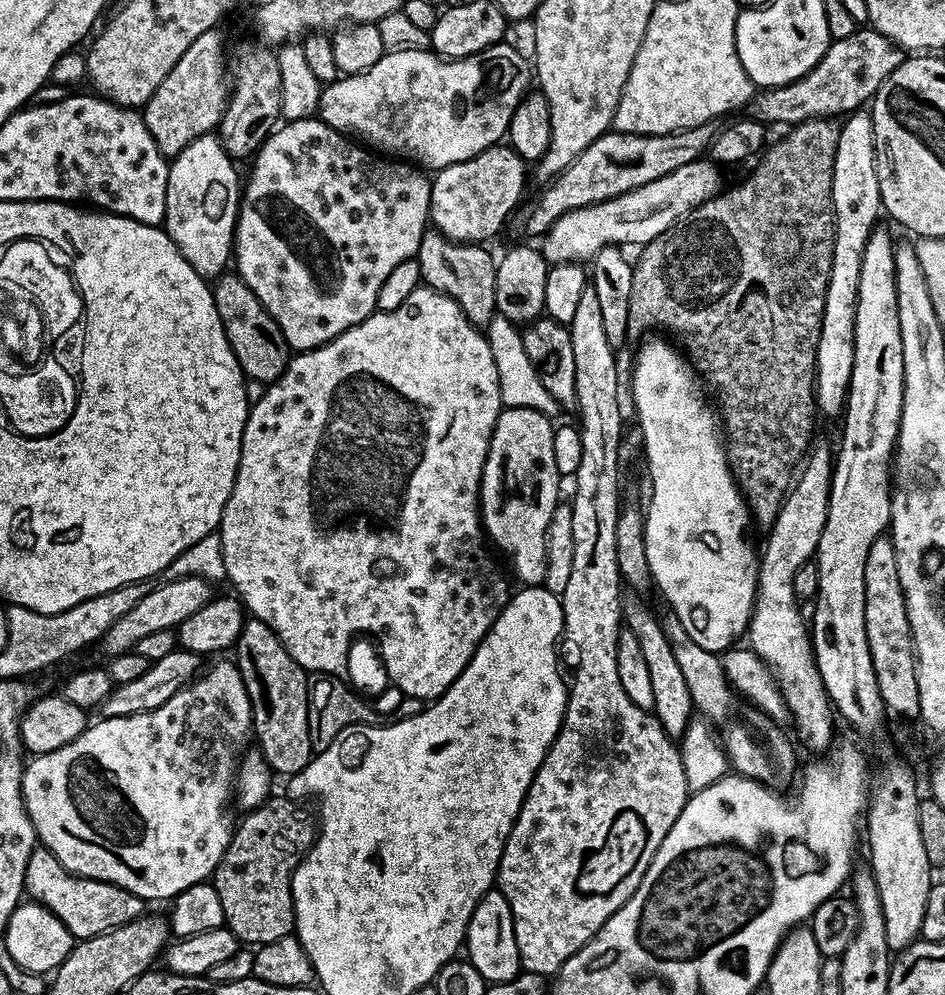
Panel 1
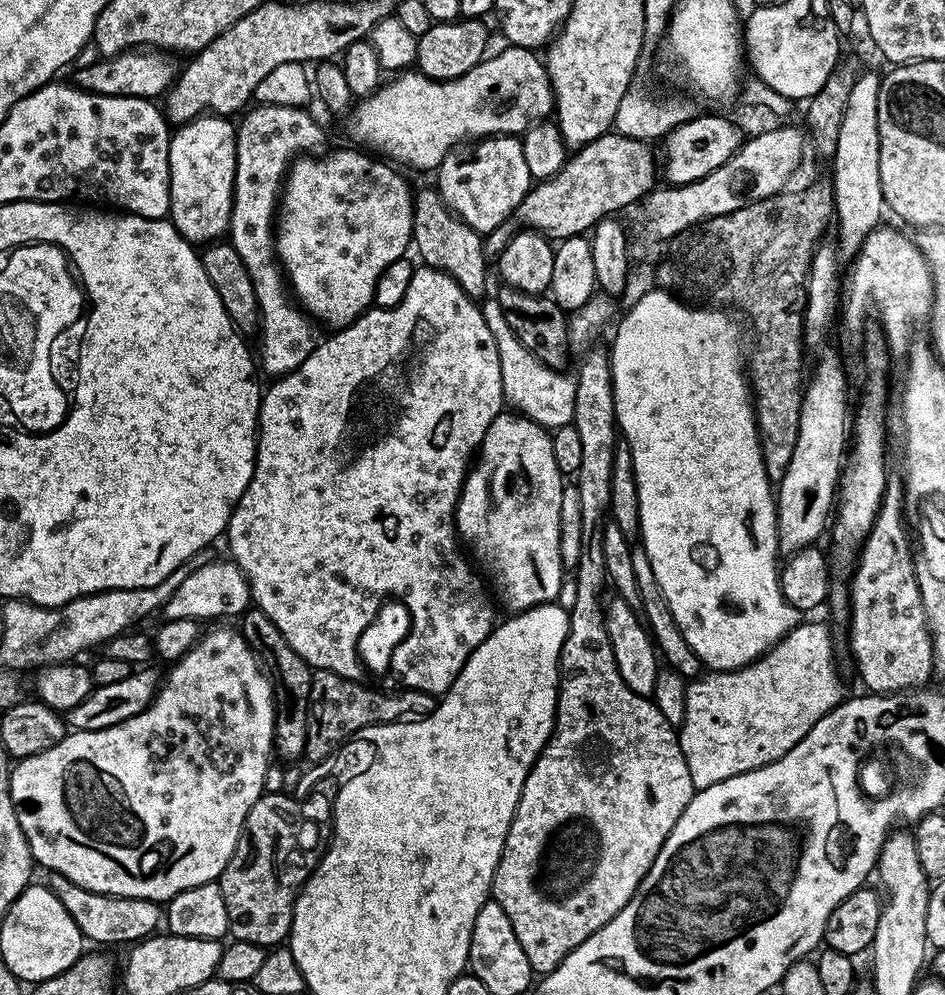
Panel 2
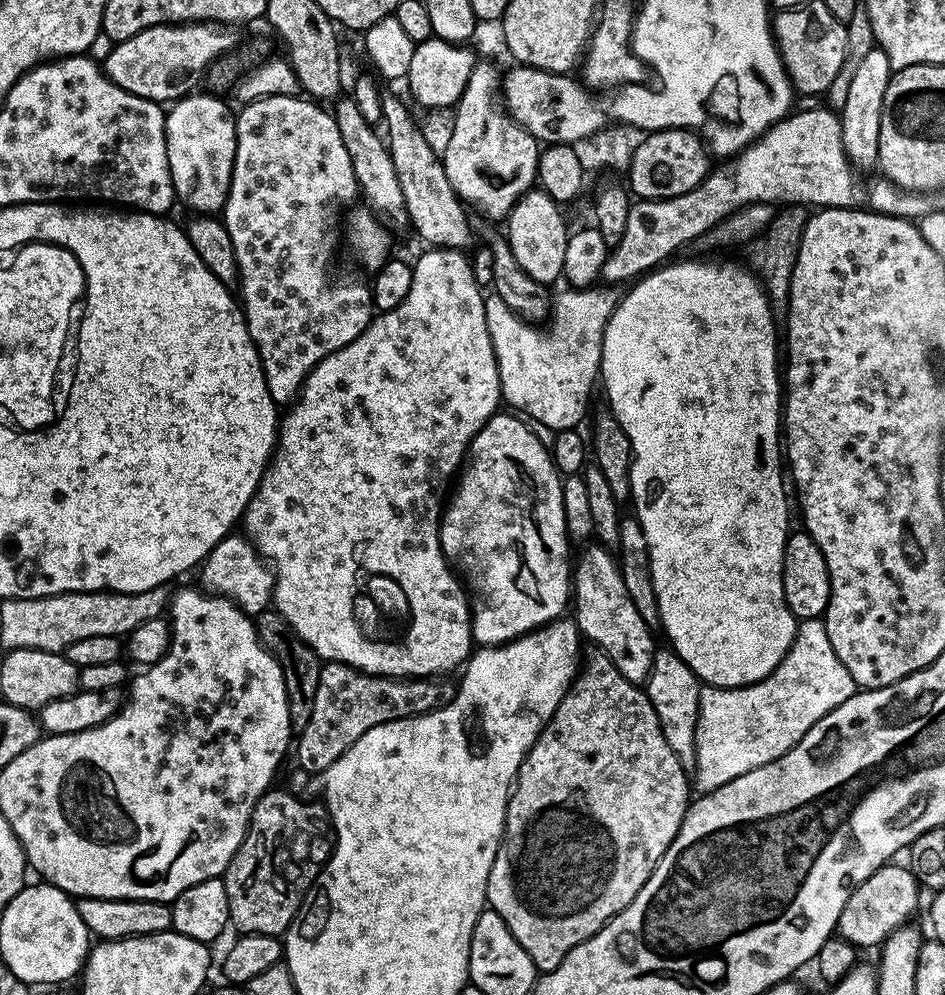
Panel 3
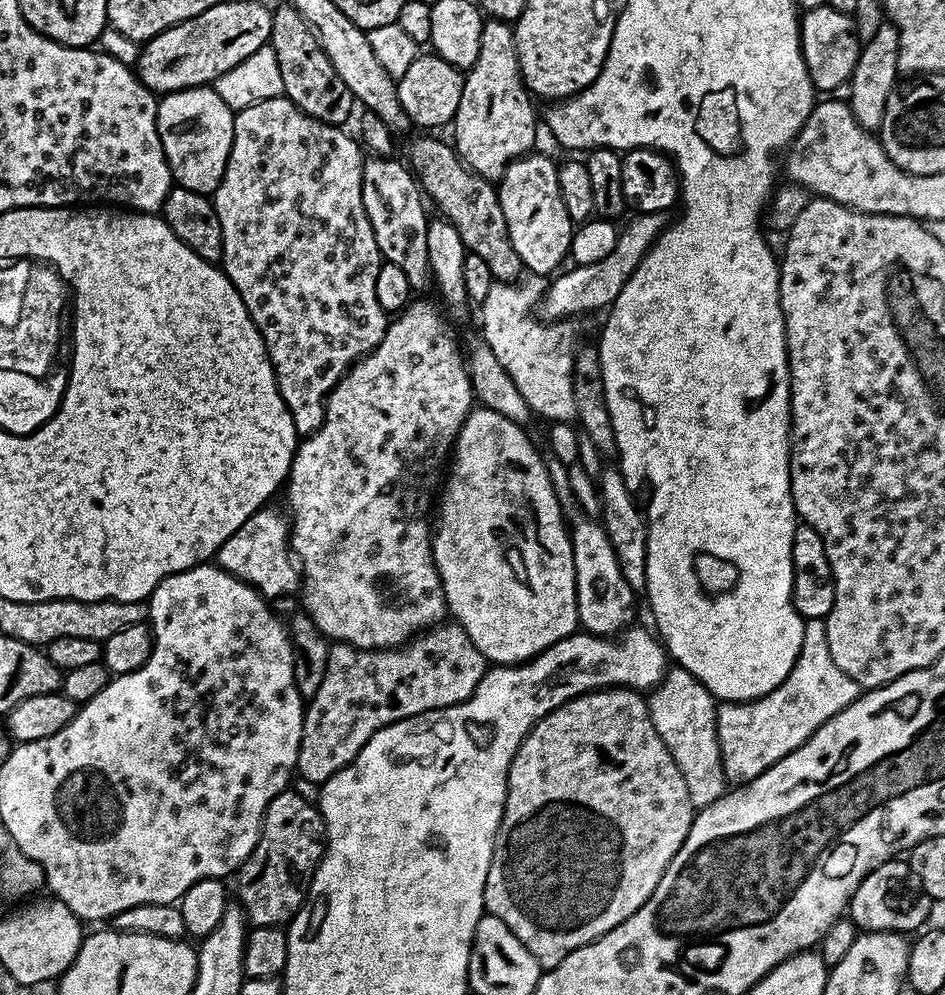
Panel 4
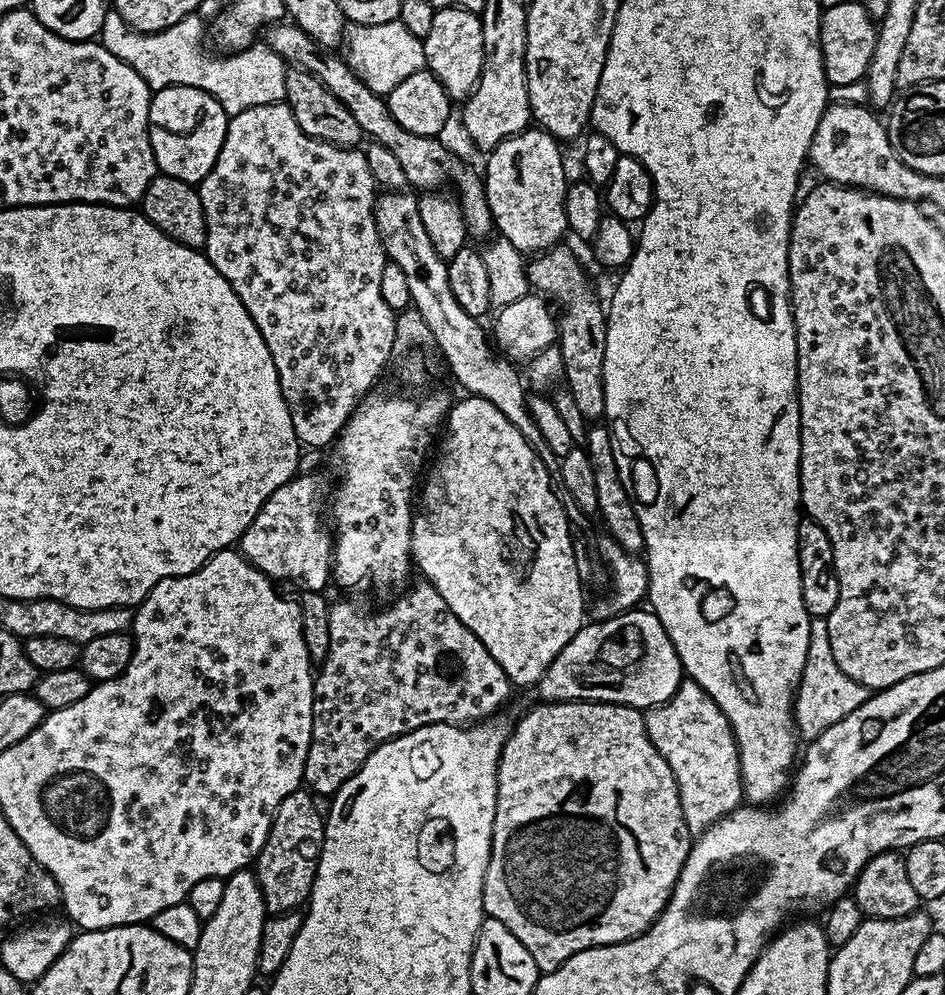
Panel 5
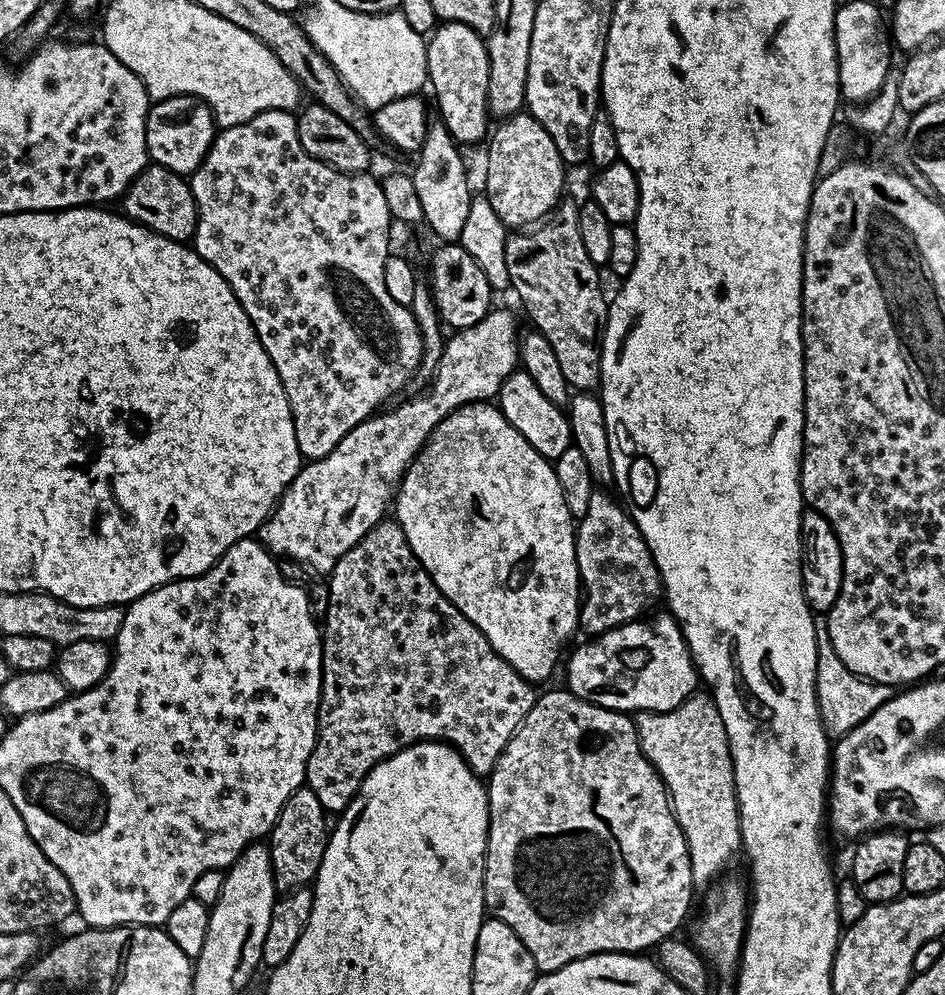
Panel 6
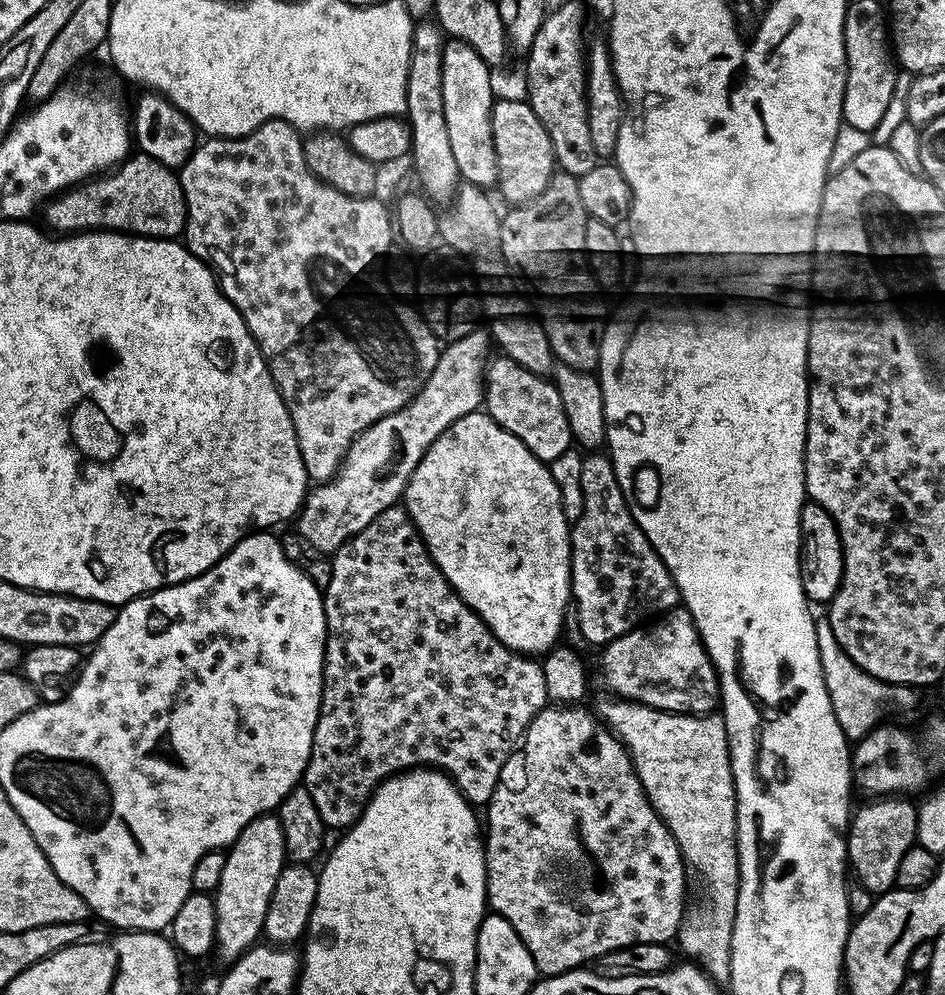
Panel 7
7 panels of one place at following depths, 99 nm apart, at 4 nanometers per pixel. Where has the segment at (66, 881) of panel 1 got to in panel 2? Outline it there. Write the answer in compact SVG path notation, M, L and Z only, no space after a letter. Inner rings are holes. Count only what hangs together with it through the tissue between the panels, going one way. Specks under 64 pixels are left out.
M64 886L58 892L61 902L65 906L69 917L81 928L81 934L85 941L94 943L96 946L104 946L100 944L124 944L131 945L133 942L139 942L148 939L157 931L156 928L162 924L162 908L155 900L135 900L134 898L126 898L125 896L103 896L100 892L87 892L85 888L77 888L75 886Z

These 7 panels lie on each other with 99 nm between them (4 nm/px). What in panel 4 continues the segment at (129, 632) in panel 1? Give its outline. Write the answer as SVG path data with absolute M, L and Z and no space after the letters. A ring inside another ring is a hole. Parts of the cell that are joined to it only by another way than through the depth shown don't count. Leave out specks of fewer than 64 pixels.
M273 506L260 508L253 516L246 518L242 526L217 550L214 560L230 575L246 582L260 591L265 598L291 596L302 588L302 573L290 547L290 521L283 511Z

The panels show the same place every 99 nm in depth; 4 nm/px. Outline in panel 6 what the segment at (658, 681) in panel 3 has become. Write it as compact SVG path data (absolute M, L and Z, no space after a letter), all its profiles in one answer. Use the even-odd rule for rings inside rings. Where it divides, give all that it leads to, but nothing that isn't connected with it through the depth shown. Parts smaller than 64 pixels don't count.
M700 695L689 696L669 712L638 712L635 713L634 719L640 748L644 752L644 757L650 761L662 778L664 789L668 791L668 798L672 802L672 813L675 814L678 826L686 838L692 883L697 889L704 890L721 875L719 872L731 862L735 852L741 851L742 845L740 811L736 808L732 751L726 738L726 726L722 726L722 714L718 714L718 706L712 701L711 695Z

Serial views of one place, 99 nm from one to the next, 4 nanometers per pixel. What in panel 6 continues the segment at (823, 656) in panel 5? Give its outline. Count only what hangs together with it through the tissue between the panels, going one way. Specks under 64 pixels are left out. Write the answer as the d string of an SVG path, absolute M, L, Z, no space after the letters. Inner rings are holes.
M827 619L816 620L816 701L820 720L829 737L839 738L854 730L854 726L866 722L866 718L870 718L870 714L874 714L874 710L878 710L878 706L885 704L893 695L893 685L865 680L864 677L850 671L846 662L838 658L834 642L830 642Z

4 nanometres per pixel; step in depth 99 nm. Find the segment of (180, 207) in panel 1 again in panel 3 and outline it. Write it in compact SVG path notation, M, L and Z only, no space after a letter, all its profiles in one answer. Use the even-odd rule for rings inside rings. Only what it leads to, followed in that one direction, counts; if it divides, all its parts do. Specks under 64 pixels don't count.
M189 94L183 96L181 100L175 101L167 109L164 117L164 133L166 134L166 154L168 155L168 165L170 166L170 174L172 175L172 189L176 192L176 200L179 203L184 203L186 207L193 208L191 211L196 214L216 214L223 209L228 191L230 190L230 182L232 181L232 167L234 166L234 158L236 157L236 122L234 119L233 109L228 109L222 101L219 100L219 95L208 94L212 96L196 96L200 94Z

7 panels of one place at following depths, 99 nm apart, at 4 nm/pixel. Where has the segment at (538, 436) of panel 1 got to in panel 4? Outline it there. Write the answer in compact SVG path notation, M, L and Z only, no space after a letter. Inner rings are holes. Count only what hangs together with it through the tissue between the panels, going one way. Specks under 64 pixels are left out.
M483 406L473 407L462 430L456 436L454 451L450 456L450 467L447 469L446 479L443 481L442 491L438 496L440 521L437 524L435 521L432 532L432 561L440 575L447 611L450 613L451 619L466 630L470 642L474 642L474 646L478 646L484 659L496 666L515 666L523 664L525 660L533 660L539 652L545 652L550 646L554 646L554 642L572 635L578 628L574 554L571 550L569 529L566 527L565 516L560 512L558 499L552 489L541 453L532 445L531 438L524 431L525 429L521 425L492 409Z

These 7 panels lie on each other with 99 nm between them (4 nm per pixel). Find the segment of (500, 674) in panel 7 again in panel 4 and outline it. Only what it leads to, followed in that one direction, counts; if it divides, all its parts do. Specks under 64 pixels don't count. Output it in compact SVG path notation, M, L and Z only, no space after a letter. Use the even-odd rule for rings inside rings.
M455 622L437 623L399 647L389 646L383 650L356 648L343 642L333 643L328 650L326 678L322 678L322 686L318 686L304 710L302 742L296 763L298 776L316 784L315 786L324 785L331 776L338 774L338 770L352 762L362 746L366 746L366 742L370 742L378 730L399 720L414 718L418 714L461 704L470 698L489 667L489 661L484 659L478 646L470 642L466 630Z

